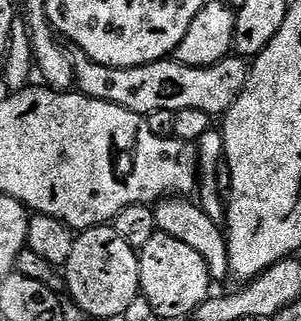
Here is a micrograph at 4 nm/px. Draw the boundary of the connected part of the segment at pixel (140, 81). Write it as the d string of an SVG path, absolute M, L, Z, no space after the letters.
M79 51L73 53L72 59L74 83L82 95L124 106L124 110L132 110L145 117L149 117L150 112L173 114L180 110L204 110L212 118L221 117L244 90L248 71L247 61L242 58L227 58L211 68L184 66L173 58L135 68L113 68L97 64Z

